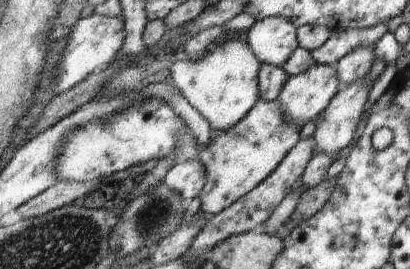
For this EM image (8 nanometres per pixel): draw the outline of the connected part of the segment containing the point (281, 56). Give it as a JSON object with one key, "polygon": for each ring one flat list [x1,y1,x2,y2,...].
{"polygon":[[263,17,254,21,244,41,257,61,279,68,298,47,296,27,284,17]]}

